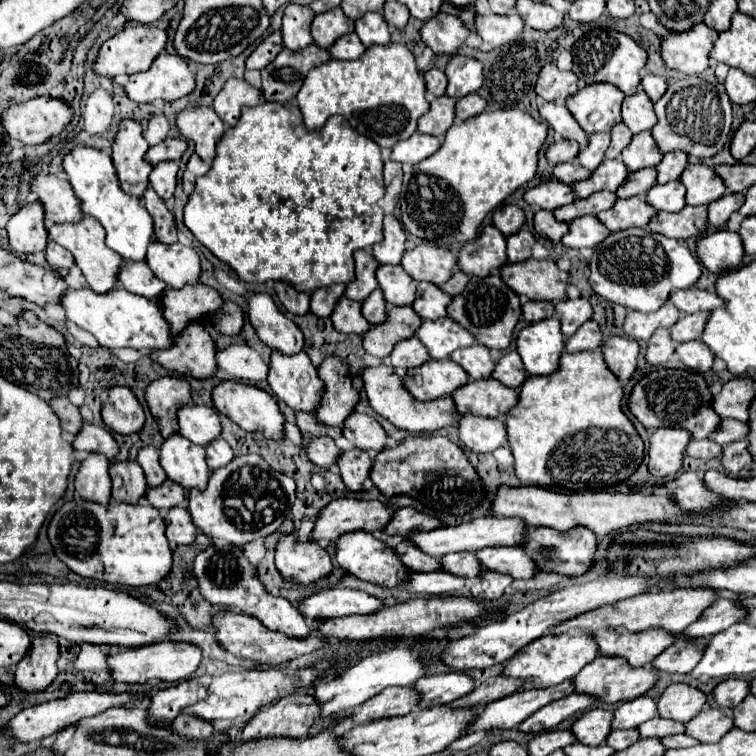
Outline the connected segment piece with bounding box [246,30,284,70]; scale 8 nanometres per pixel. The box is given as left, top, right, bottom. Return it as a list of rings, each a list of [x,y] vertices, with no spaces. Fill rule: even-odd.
[[[276,30],[250,54],[250,58],[246,60],[246,70],[262,70],[266,64],[270,64],[278,56],[282,48],[284,48],[282,32]]]

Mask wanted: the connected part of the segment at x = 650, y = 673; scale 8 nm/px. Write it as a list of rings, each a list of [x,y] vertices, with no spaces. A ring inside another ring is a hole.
[[[598,654],[594,662],[590,662],[586,668],[580,670],[580,674],[574,678],[574,684],[576,684],[576,692],[584,692],[590,696],[596,696],[598,700],[614,704],[614,702],[626,702],[626,700],[634,700],[638,696],[648,694],[656,686],[658,676],[660,676],[660,672],[652,666],[632,668],[628,664],[628,660],[624,660],[620,656]]]

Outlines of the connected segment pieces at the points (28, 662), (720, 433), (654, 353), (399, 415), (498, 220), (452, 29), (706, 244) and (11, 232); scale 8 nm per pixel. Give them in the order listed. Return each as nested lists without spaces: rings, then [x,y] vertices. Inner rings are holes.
[[[34,636],[32,648],[18,662],[16,668],[16,686],[22,690],[42,690],[58,674],[58,642],[50,636]]]
[[[724,418],[720,422],[720,426],[708,436],[712,442],[720,444],[720,446],[726,446],[734,440],[744,440],[748,434],[748,426],[744,422],[738,422],[738,420],[732,420],[732,418]]]
[[[660,328],[654,332],[654,336],[648,342],[646,348],[646,362],[652,366],[664,366],[668,358],[674,354],[676,344],[670,338],[670,332],[666,328]]]
[[[382,362],[380,366],[374,366],[374,368],[362,368],[360,378],[364,382],[364,392],[366,392],[368,404],[374,408],[376,414],[380,414],[388,422],[392,422],[396,428],[402,428],[408,432],[436,432],[440,428],[446,428],[446,426],[458,422],[458,416],[454,418],[456,408],[454,408],[450,396],[440,396],[440,398],[428,400],[428,402],[420,402],[420,400],[412,398],[406,392],[406,388],[402,388],[400,376],[386,362]]]
[[[504,204],[504,206],[496,208],[492,214],[492,224],[506,236],[518,232],[522,228],[524,220],[526,220],[524,210],[518,206],[512,206],[512,204]]]
[[[444,12],[432,16],[420,28],[422,42],[430,46],[434,54],[454,54],[464,44],[468,34],[470,30],[460,22],[458,16]]]
[[[716,230],[712,234],[702,236],[696,242],[696,254],[700,262],[714,274],[732,272],[740,266],[744,248],[742,240],[736,232],[730,230]]]
[[[36,200],[28,206],[22,206],[10,220],[8,220],[8,238],[10,246],[18,254],[34,254],[42,252],[48,244],[46,228],[44,228],[44,208]]]

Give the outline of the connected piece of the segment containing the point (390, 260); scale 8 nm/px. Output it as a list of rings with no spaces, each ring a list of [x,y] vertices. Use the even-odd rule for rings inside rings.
[[[384,214],[384,240],[372,246],[372,254],[380,264],[400,264],[406,234],[400,220],[394,214]]]

